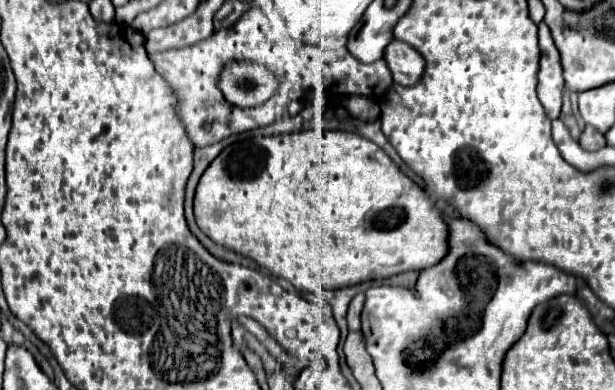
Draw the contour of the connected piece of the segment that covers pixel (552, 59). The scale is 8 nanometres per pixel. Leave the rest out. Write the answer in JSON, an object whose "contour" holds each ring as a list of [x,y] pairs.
{"contour":[[[539,24],[539,48],[541,48],[541,74],[539,74],[539,100],[549,120],[559,118],[561,96],[565,88],[561,58],[545,24]]]}

